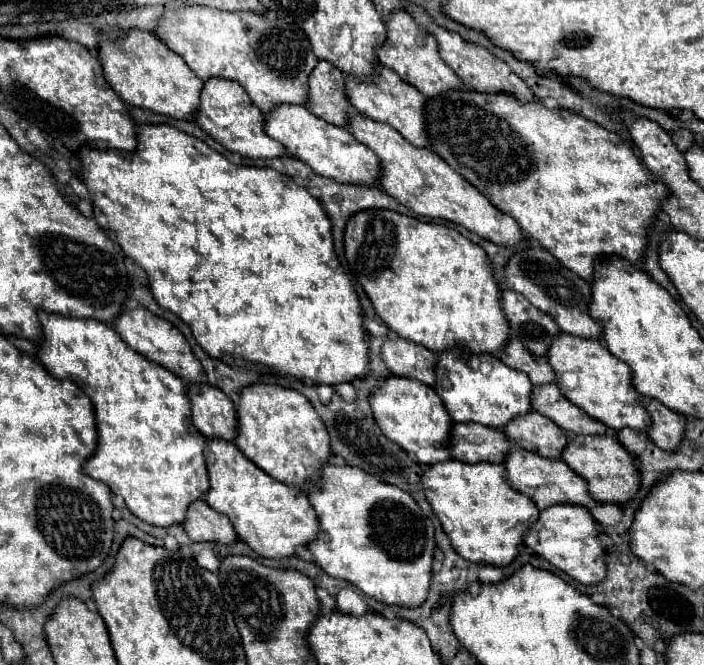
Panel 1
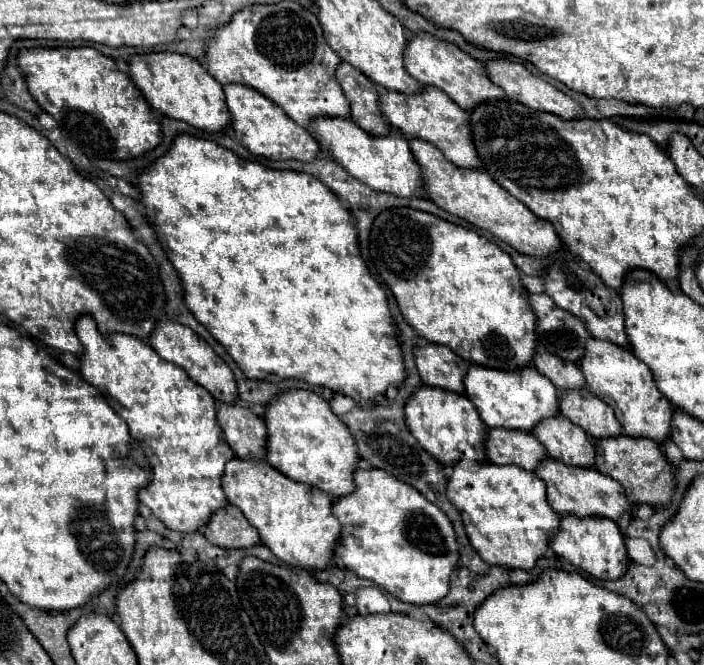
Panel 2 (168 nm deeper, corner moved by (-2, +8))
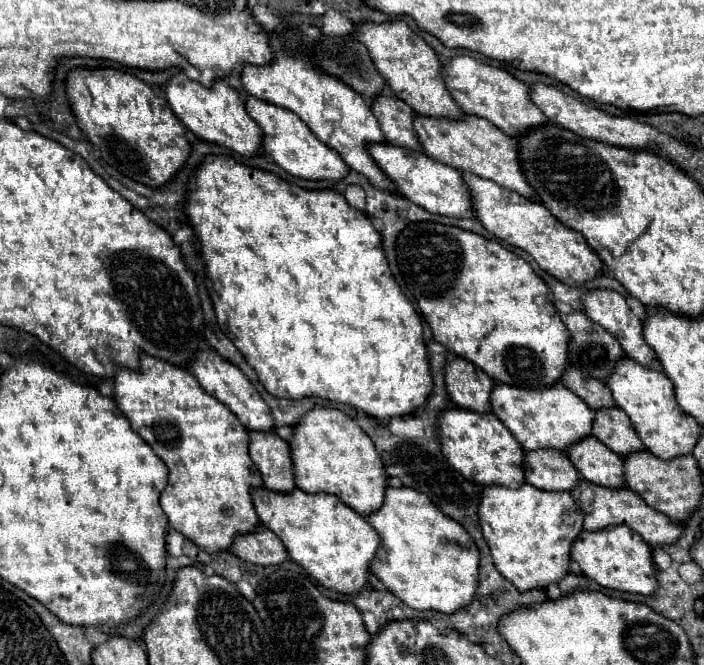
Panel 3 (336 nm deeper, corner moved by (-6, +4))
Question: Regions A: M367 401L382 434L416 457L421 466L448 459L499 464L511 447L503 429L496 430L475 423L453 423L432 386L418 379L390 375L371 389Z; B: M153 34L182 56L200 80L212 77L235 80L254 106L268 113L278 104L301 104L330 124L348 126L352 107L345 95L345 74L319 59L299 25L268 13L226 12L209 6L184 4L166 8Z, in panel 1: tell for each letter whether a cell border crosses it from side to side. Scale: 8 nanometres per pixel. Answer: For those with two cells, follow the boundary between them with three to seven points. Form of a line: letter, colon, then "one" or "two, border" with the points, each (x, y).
A: two, border (452, 422), (446, 440), (451, 458)
B: two, border (319, 59), (308, 75), (306, 99), (303, 104)

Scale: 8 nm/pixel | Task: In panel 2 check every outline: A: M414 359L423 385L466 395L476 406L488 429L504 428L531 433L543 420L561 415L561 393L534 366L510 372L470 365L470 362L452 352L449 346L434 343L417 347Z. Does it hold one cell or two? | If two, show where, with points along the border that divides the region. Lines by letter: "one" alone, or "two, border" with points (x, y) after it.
A: two, border (470, 365), (463, 377), (465, 394)

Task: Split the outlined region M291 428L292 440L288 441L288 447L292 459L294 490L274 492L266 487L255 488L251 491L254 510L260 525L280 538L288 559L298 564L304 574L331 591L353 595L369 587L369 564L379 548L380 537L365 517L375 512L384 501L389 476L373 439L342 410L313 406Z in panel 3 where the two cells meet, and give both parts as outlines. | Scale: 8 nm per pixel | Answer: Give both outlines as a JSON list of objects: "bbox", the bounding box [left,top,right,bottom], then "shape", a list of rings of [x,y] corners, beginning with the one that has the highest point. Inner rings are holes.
[{"bbox":[288,405,389,517],"shape":[[[316,405],[291,428],[292,440],[288,441],[288,447],[296,488],[309,494],[337,496],[343,504],[365,517],[381,506],[389,476],[373,439],[356,420],[342,410]]]},{"bbox":[251,487,380,595],"shape":[[[266,487],[251,491],[251,500],[258,515],[259,523],[280,538],[289,560],[293,560],[302,572],[331,591],[353,595],[369,587],[368,577],[371,574],[369,564],[379,548],[380,537],[374,528],[352,508],[332,494],[309,494],[294,487],[290,492],[274,492]]]}]

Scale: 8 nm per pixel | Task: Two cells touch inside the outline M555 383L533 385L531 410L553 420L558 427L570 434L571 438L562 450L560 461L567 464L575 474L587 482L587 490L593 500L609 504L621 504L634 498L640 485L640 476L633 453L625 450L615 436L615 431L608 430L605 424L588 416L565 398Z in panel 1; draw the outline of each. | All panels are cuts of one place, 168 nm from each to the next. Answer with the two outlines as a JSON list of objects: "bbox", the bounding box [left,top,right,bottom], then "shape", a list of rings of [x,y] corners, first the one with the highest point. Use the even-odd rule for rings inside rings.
[{"bbox":[531,383,609,435],"shape":[[[555,383],[533,385],[531,410],[553,420],[558,427],[573,435],[601,435],[609,430],[599,420],[588,416],[565,398]]]},{"bbox":[560,430,640,504],"shape":[[[610,430],[601,435],[573,435],[562,450],[560,461],[587,482],[587,490],[593,500],[609,504],[621,504],[634,498],[640,485],[640,476],[633,453],[625,450]]]}]

